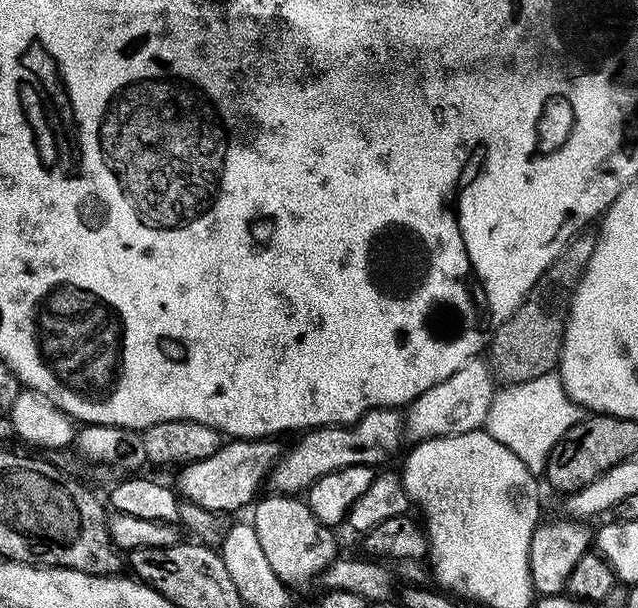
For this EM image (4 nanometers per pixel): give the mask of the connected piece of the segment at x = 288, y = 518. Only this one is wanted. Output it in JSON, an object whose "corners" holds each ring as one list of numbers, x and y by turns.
{"corners":[[295,495,270,496,260,496,253,505,255,514,249,517,269,566,288,587,303,585,314,577,316,580,337,556,335,537,331,534,334,532,320,523,306,500]]}

